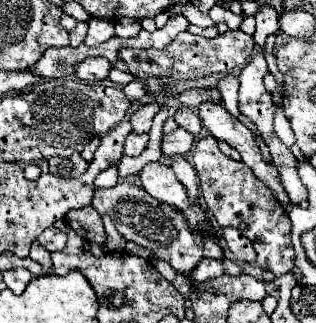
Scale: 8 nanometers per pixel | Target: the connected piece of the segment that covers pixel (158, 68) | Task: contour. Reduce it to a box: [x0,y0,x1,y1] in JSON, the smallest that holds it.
[120,30,254,80]

